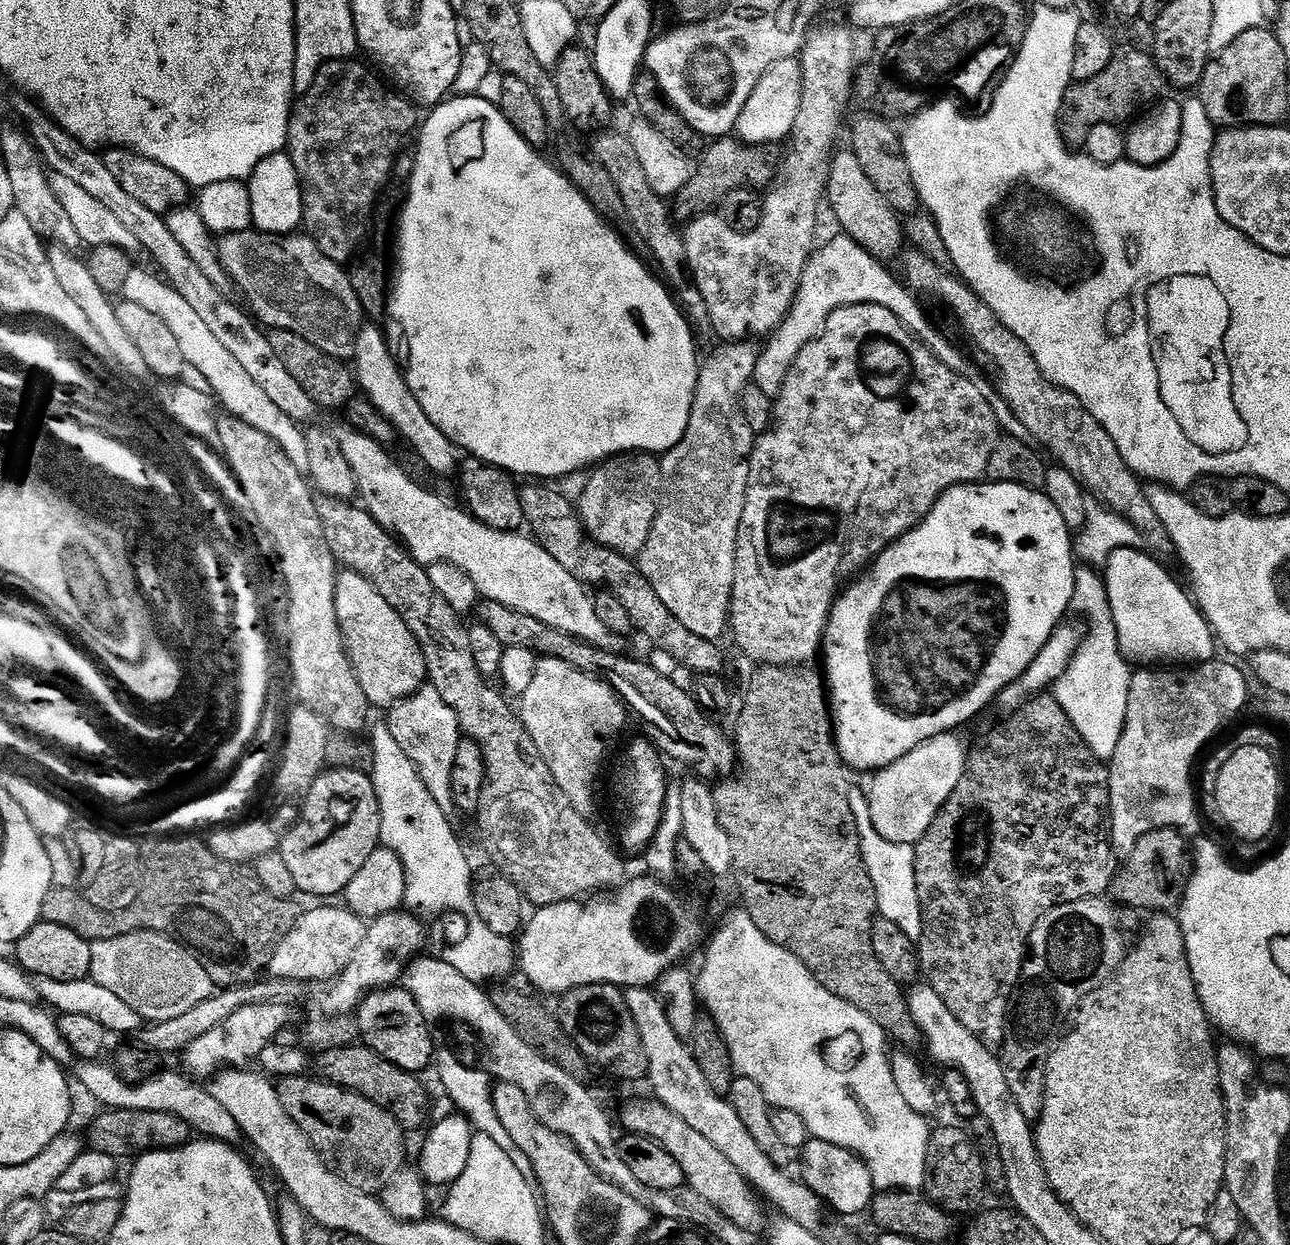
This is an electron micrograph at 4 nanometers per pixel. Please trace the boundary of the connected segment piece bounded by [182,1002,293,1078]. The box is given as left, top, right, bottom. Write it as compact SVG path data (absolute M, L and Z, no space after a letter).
M277 1002L275 1004L255 1004L254 1006L244 1006L242 1010L237 1010L222 1022L222 1026L214 1026L210 1034L204 1034L198 1038L198 1042L192 1042L184 1049L182 1059L183 1071L192 1078L204 1078L200 1076L215 1077L217 1074L235 1069L237 1066L248 1066L262 1054L268 1044L273 1043L276 1035L281 1030L289 1027L293 1023L292 1012L287 1003Z

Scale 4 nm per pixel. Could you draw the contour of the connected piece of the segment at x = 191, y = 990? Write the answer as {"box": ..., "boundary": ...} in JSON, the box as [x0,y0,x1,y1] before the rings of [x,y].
{"box":[90,931,213,1022],"boundary":[[[138,931],[113,940],[97,940],[92,944],[92,971],[90,978],[97,986],[106,986],[108,992],[118,994],[122,998],[124,1008],[133,1008],[148,1022],[159,1022],[178,1018],[178,1014],[186,1014],[198,1002],[206,1002],[213,991],[212,976],[207,972],[205,961],[193,952],[187,944],[164,935],[163,932]]]}

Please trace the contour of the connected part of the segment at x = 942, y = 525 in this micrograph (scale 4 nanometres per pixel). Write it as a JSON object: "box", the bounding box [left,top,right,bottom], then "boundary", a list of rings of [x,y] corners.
{"box":[822,482,1078,773],"boundary":[[[977,482],[958,484],[949,492],[943,492],[928,517],[917,528],[911,528],[905,536],[899,536],[872,561],[867,571],[833,604],[832,611],[828,613],[822,645],[822,668],[826,673],[826,687],[834,713],[836,749],[850,769],[875,773],[879,769],[889,768],[898,762],[898,758],[910,754],[910,750],[930,738],[955,733],[960,730],[956,728],[974,719],[991,700],[993,703],[999,697],[1006,685],[1013,684],[1025,672],[1072,607],[1075,570],[1078,567],[1074,559],[1073,541],[1073,533],[1063,521],[1058,507],[1043,491],[1021,484]]]}

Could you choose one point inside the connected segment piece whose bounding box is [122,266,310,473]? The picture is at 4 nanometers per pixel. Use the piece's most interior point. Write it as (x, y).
(242, 397)

